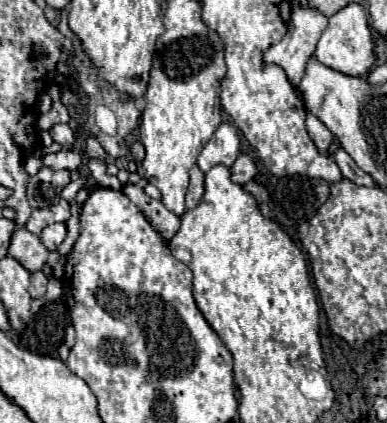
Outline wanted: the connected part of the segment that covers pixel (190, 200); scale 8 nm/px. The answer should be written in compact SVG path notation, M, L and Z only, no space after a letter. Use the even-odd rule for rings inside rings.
M193 166L189 170L189 174L191 174L191 182L189 182L189 190L187 190L187 196L185 196L185 208L187 210L195 208L199 204L199 200L203 198L203 192L205 192L203 190L203 178L205 178L205 174L197 166Z

